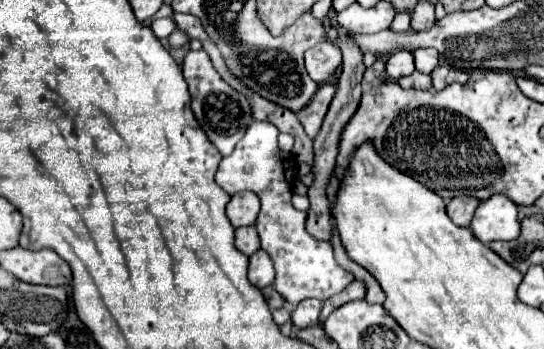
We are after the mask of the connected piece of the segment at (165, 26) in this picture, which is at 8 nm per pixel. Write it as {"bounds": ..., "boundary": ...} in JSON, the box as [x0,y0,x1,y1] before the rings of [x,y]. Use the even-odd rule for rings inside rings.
{"bounds":[150,17,176,39],"boundary":[[[168,17],[153,20],[150,28],[157,38],[163,39],[167,38],[176,29],[176,26],[173,20]]]}

